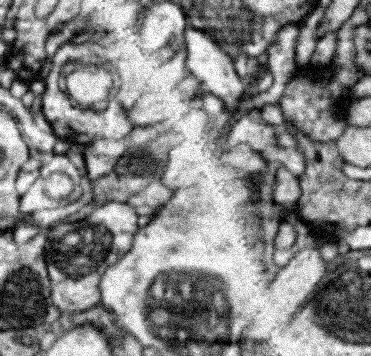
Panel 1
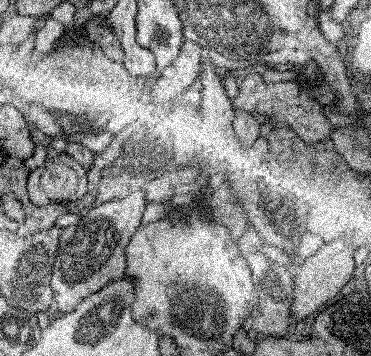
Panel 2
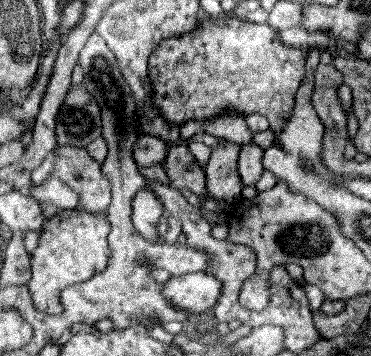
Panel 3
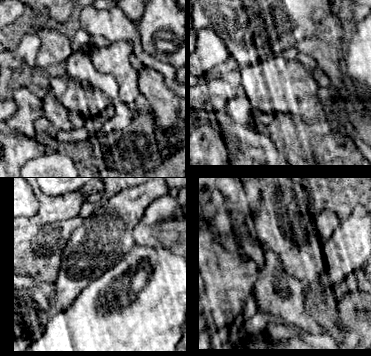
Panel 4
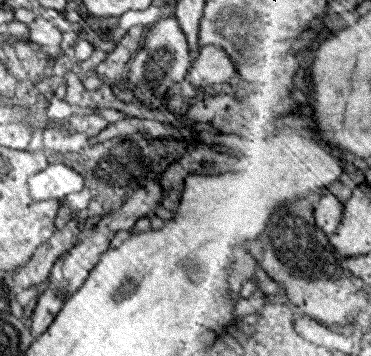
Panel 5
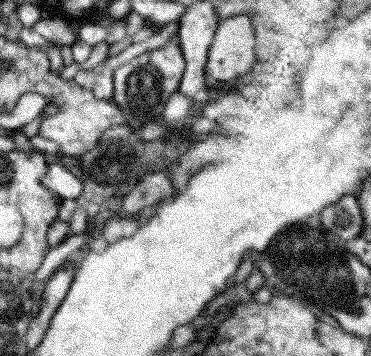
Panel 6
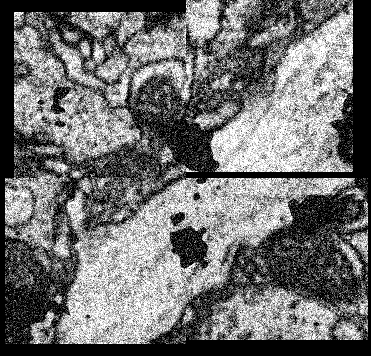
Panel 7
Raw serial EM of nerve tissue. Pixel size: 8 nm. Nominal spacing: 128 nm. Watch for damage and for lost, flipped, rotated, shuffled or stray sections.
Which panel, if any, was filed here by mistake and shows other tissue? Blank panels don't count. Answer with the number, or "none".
3

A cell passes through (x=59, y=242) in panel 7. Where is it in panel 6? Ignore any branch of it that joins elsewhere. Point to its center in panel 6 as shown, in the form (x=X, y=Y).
(x=59, y=229)

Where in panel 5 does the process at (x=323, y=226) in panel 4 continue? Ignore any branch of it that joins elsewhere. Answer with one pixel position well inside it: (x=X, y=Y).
(x=329, y=213)

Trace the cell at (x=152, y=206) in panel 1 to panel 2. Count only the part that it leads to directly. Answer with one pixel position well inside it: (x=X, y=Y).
(x=161, y=190)

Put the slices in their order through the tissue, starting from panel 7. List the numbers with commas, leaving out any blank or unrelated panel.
7, 6, 5, 4, 2, 1

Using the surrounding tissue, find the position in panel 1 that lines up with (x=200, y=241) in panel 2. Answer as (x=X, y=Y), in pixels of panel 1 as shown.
(x=198, y=245)

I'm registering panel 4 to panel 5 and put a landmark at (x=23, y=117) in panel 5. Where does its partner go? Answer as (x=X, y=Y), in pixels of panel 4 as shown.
(x=24, y=106)

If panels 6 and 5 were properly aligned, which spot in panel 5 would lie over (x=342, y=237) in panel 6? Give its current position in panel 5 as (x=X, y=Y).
(x=340, y=236)

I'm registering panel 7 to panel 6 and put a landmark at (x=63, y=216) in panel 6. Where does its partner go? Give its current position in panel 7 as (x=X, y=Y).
(x=72, y=195)

